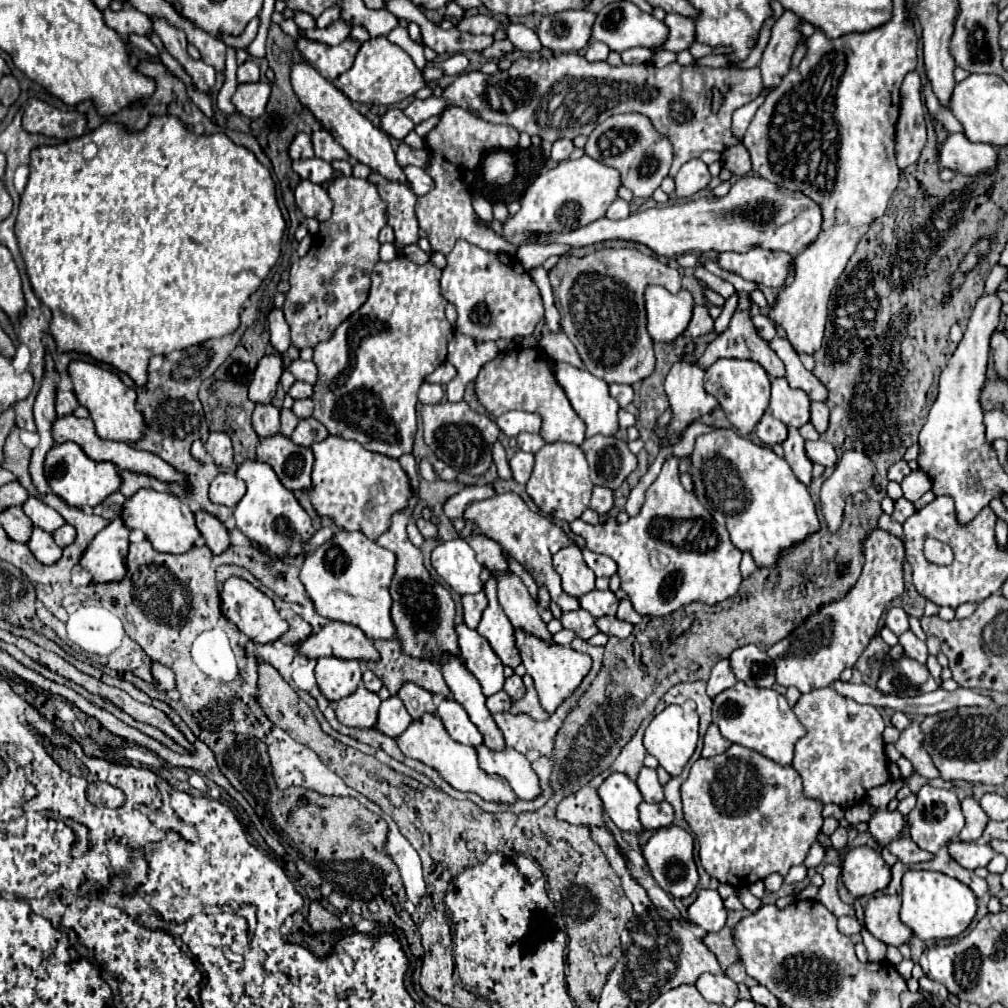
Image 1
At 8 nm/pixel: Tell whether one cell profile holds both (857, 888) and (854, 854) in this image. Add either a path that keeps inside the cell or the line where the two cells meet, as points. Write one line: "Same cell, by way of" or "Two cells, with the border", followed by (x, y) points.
Same cell, by way of (864, 879)

